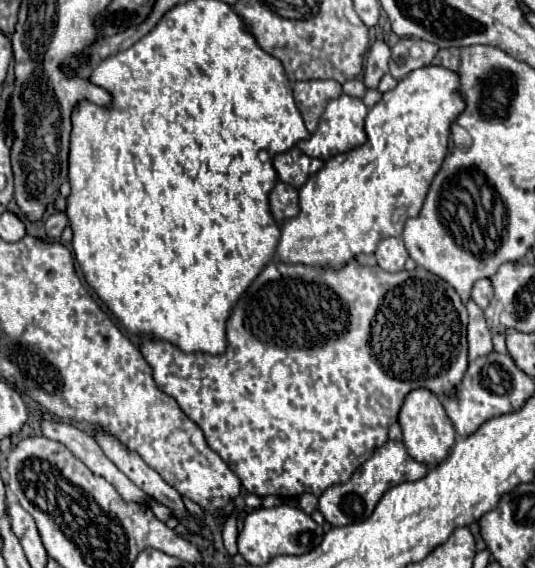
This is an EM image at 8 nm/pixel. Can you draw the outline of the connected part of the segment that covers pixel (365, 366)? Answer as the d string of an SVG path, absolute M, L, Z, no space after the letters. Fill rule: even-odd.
M356 259L348 261L340 269L332 267L308 267L302 263L282 263L272 261L264 267L264 271L256 277L256 281L248 287L248 291L236 303L230 321L228 321L228 349L222 355L208 355L208 353L182 353L178 347L154 339L146 339L140 347L142 355L154 369L156 385L172 395L180 409L200 425L204 437L212 451L216 451L226 465L236 473L248 493L266 497L286 497L296 499L302 493L312 493L320 497L324 489L336 483L346 483L352 473L374 455L378 447L388 441L388 427L396 423L398 411L406 399L406 395L414 389L428 389L434 395L454 395L466 369L468 369L468 345L466 345L466 327L468 327L468 313L462 305L458 293L438 275L416 267L414 271L396 271L388 273L382 267L364 267Z

